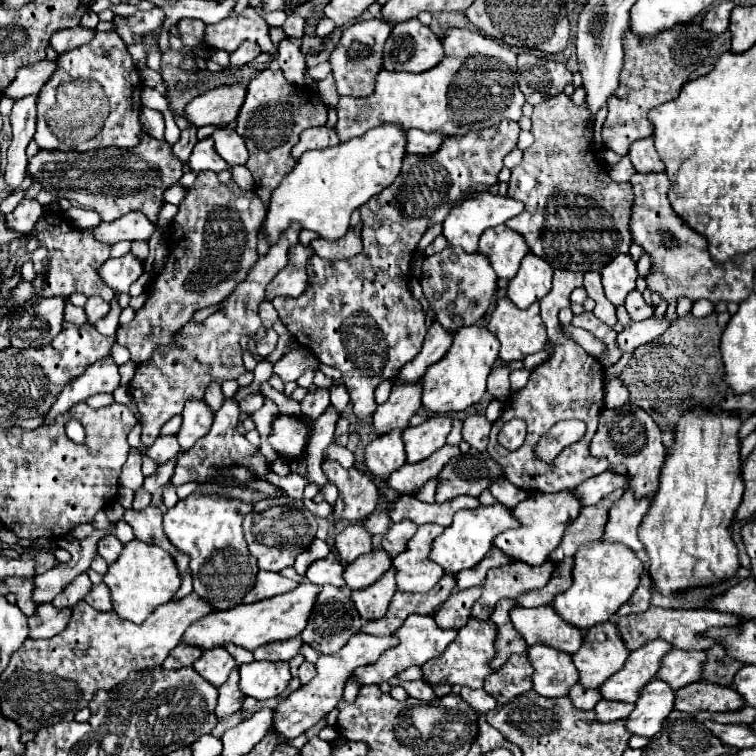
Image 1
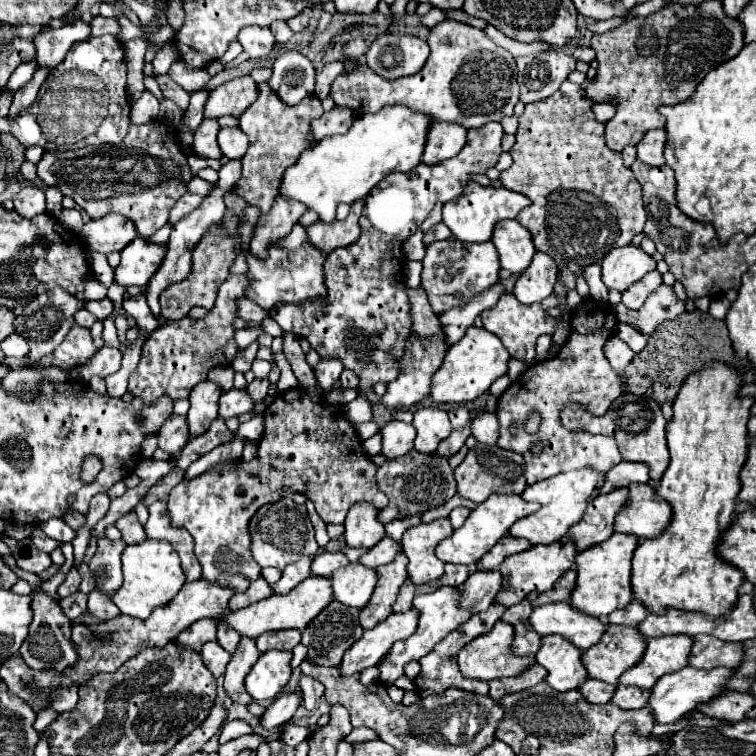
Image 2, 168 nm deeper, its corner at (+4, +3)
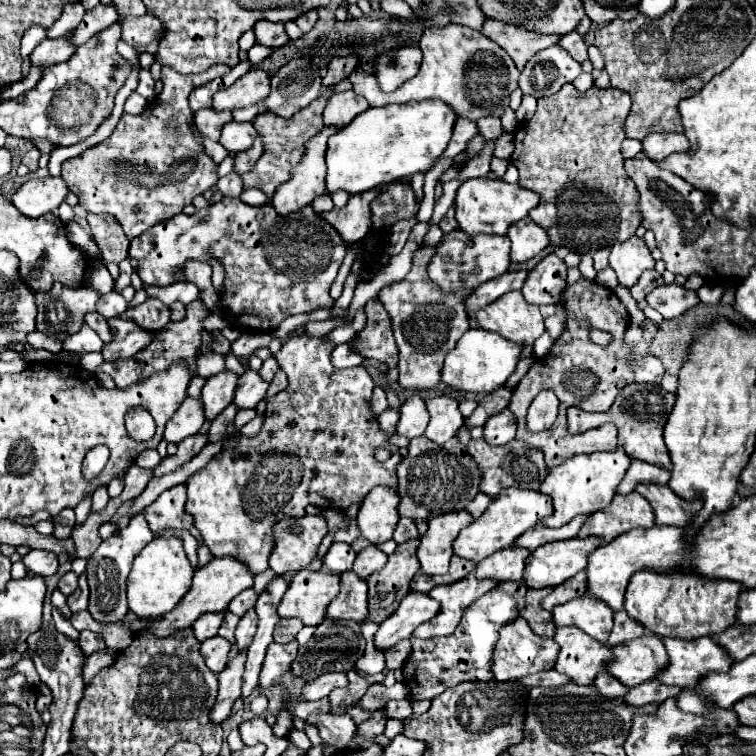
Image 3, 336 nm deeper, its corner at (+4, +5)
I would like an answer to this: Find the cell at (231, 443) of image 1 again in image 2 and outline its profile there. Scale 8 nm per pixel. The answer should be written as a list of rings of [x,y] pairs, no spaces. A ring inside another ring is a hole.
[[[233,388],[229,392],[225,392],[219,400],[219,416],[223,420],[231,418],[231,416],[241,416],[241,414],[247,414],[253,410],[253,400],[247,392],[247,388],[239,390],[239,388]]]

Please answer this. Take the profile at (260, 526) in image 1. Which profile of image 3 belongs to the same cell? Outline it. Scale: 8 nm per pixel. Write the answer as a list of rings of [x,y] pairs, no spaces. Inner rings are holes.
[[[305,514],[301,518],[283,516],[273,524],[273,550],[269,568],[277,574],[303,570],[315,556],[321,538],[327,532],[327,522],[321,516]]]

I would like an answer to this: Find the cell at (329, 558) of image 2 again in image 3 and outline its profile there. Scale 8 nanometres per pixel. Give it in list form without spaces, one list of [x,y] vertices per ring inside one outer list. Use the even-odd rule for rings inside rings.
[[[333,542],[333,546],[329,548],[329,552],[323,556],[323,568],[329,572],[345,572],[351,570],[355,560],[355,552],[351,550],[349,544],[341,544],[341,542]]]

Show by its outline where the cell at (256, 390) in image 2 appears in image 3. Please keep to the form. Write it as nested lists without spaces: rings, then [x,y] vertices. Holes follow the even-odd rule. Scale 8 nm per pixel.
[[[271,356],[271,358],[267,358],[267,360],[263,362],[263,366],[261,366],[261,370],[259,370],[259,376],[261,376],[265,382],[271,382],[277,370],[279,370],[279,364],[277,364],[277,360]]]

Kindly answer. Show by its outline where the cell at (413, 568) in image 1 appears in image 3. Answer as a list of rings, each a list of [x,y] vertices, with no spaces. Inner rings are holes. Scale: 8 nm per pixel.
[[[455,510],[449,514],[435,516],[427,522],[427,532],[419,538],[417,558],[421,564],[421,572],[427,576],[445,574],[449,568],[449,560],[453,556],[451,544],[461,528],[469,526],[473,520],[465,510]]]

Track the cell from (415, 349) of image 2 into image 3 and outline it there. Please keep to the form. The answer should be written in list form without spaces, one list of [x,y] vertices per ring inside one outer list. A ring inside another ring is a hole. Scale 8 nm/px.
[[[419,248],[413,254],[411,272],[397,284],[385,286],[379,292],[379,300],[387,308],[393,324],[395,342],[399,346],[399,380],[397,384],[405,390],[429,390],[441,382],[441,366],[445,356],[455,348],[457,340],[469,330],[467,312],[463,312],[463,296],[467,292],[459,292],[459,296],[443,296],[437,288],[433,288],[427,276],[427,264],[433,256],[433,248]]]

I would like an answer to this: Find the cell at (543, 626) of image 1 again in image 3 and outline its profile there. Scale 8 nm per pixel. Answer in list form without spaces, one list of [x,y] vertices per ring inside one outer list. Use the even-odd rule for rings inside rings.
[[[587,594],[555,606],[551,614],[557,628],[575,626],[601,644],[607,642],[613,628],[613,610],[607,604],[599,604],[599,600],[591,600]]]

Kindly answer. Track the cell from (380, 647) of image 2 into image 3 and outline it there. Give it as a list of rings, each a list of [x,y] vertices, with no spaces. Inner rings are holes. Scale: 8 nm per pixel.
[[[409,594],[389,618],[379,624],[379,630],[373,638],[375,650],[385,652],[403,638],[411,638],[413,630],[431,620],[439,612],[439,602],[427,594]]]

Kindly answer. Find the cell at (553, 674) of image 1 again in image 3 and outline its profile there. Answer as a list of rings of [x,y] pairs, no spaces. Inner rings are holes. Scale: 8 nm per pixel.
[[[557,628],[555,630],[555,642],[559,644],[559,656],[555,660],[555,670],[569,676],[575,684],[591,684],[597,674],[605,672],[605,662],[611,660],[611,650],[597,642],[595,638],[587,636],[585,632],[579,632],[577,628]]]

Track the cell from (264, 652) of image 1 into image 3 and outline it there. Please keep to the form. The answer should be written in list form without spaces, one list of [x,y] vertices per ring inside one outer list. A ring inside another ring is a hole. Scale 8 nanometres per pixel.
[[[279,620],[279,624],[275,626],[275,632],[273,632],[273,638],[275,642],[279,644],[287,644],[287,642],[293,642],[297,632],[303,628],[303,624],[299,624],[299,620]]]

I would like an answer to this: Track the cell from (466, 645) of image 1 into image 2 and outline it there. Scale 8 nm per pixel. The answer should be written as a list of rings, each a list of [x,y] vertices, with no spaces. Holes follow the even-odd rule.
[[[499,620],[495,628],[475,640],[471,640],[457,656],[459,668],[463,676],[467,678],[477,678],[477,680],[495,680],[495,678],[505,678],[505,676],[519,676],[523,670],[531,668],[535,664],[535,656],[515,656],[511,650],[515,630],[511,624]]]

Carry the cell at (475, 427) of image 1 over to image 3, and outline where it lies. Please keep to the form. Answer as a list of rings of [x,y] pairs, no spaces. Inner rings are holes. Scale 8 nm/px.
[[[505,408],[503,412],[497,412],[487,420],[487,424],[483,426],[483,440],[491,446],[501,446],[515,438],[515,430],[515,416]]]

